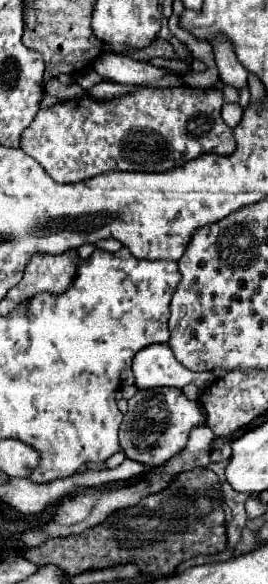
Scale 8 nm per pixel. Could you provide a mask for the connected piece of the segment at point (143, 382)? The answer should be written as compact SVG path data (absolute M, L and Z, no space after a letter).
M150 344L132 358L132 372L138 389L158 387L184 388L186 384L196 384L206 388L214 382L212 372L192 372L184 368L172 354L168 344Z

